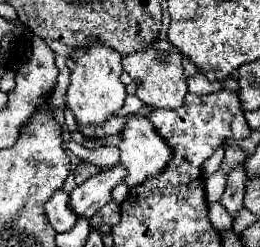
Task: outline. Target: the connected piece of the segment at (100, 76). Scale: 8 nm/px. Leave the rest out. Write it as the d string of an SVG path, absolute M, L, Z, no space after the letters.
M91 46L87 48L87 52L75 50L71 58L77 60L77 64L71 70L71 84L67 88L67 106L73 110L75 120L81 126L101 126L109 118L117 116L127 96L125 86L119 80L119 74L123 72L121 54L117 54L107 46Z

